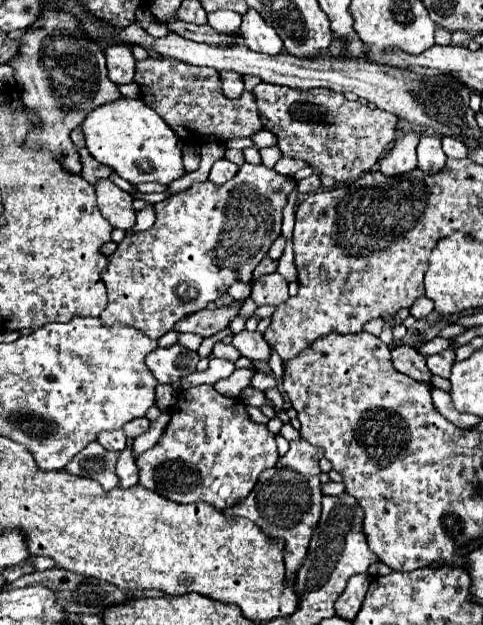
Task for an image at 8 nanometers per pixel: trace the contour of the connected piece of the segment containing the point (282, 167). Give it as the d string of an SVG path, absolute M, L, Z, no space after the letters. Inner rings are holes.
M282 157L274 166L274 170L285 176L292 176L306 165L307 164L300 159Z

